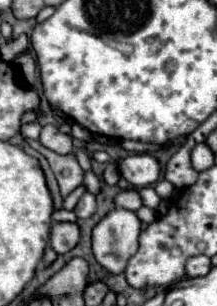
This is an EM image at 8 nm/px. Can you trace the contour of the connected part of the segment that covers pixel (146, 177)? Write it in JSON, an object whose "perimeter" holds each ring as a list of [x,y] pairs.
{"perimeter":[[[149,153],[131,155],[131,157],[121,159],[119,161],[119,171],[135,187],[153,185],[159,179],[159,175],[161,175],[159,161],[153,155],[149,155]]]}

